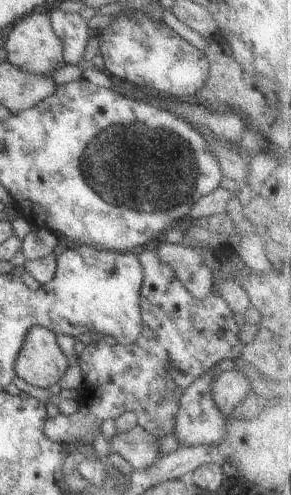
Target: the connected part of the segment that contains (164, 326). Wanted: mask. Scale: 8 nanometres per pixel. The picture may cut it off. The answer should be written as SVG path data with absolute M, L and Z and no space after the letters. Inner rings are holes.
M147 245L142 249L139 249L135 252L137 261L142 269L142 278L141 285L139 288L139 309L141 316L142 328L140 329L139 335L127 345L117 344L114 346L109 346L104 343L103 340L92 342L88 345L84 345L84 349L76 360L78 368L80 368L83 383L80 390L79 396L79 409L76 412L73 412L69 415L63 415L62 413L57 414L53 418L47 418L44 421L43 433L45 437L48 437L50 440L62 443L70 444L76 441L80 441L83 444L91 444L95 430L99 428L100 423L107 418L115 419L119 414L123 412L130 411L136 415L137 424L140 425L145 431L148 431L155 439L158 437L164 436L165 434L172 433L173 429L173 416L178 408L179 396L185 391L185 388L193 383L204 371L207 369L212 369L214 364L225 358L234 360L241 356L242 352L242 343L237 337L237 330L239 326L234 323L232 319L233 312L226 306L225 300L222 296L215 295L210 292L203 299L194 298L185 288L184 285L176 278L175 272L164 263L160 262L156 258L156 253L153 251L154 245Z

